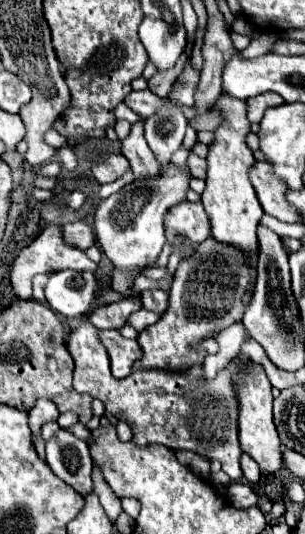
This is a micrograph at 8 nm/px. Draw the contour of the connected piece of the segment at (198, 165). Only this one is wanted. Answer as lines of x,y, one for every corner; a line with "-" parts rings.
189,152
189,158
187,158
187,164
189,164
189,172
195,176
195,178
201,178
205,180
205,172
207,172
207,162
203,158
199,158
195,152

